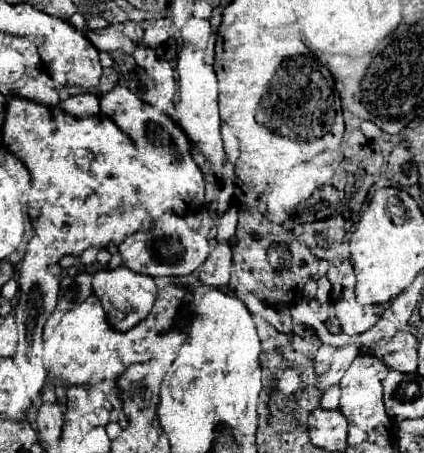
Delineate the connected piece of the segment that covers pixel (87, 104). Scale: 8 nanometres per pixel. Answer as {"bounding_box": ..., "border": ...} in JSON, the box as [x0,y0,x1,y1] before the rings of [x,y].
{"bounding_box":[63,92,99,116],"border":[[[91,92],[79,94],[79,96],[71,96],[63,102],[63,108],[73,114],[73,116],[98,116],[99,99]]]}

